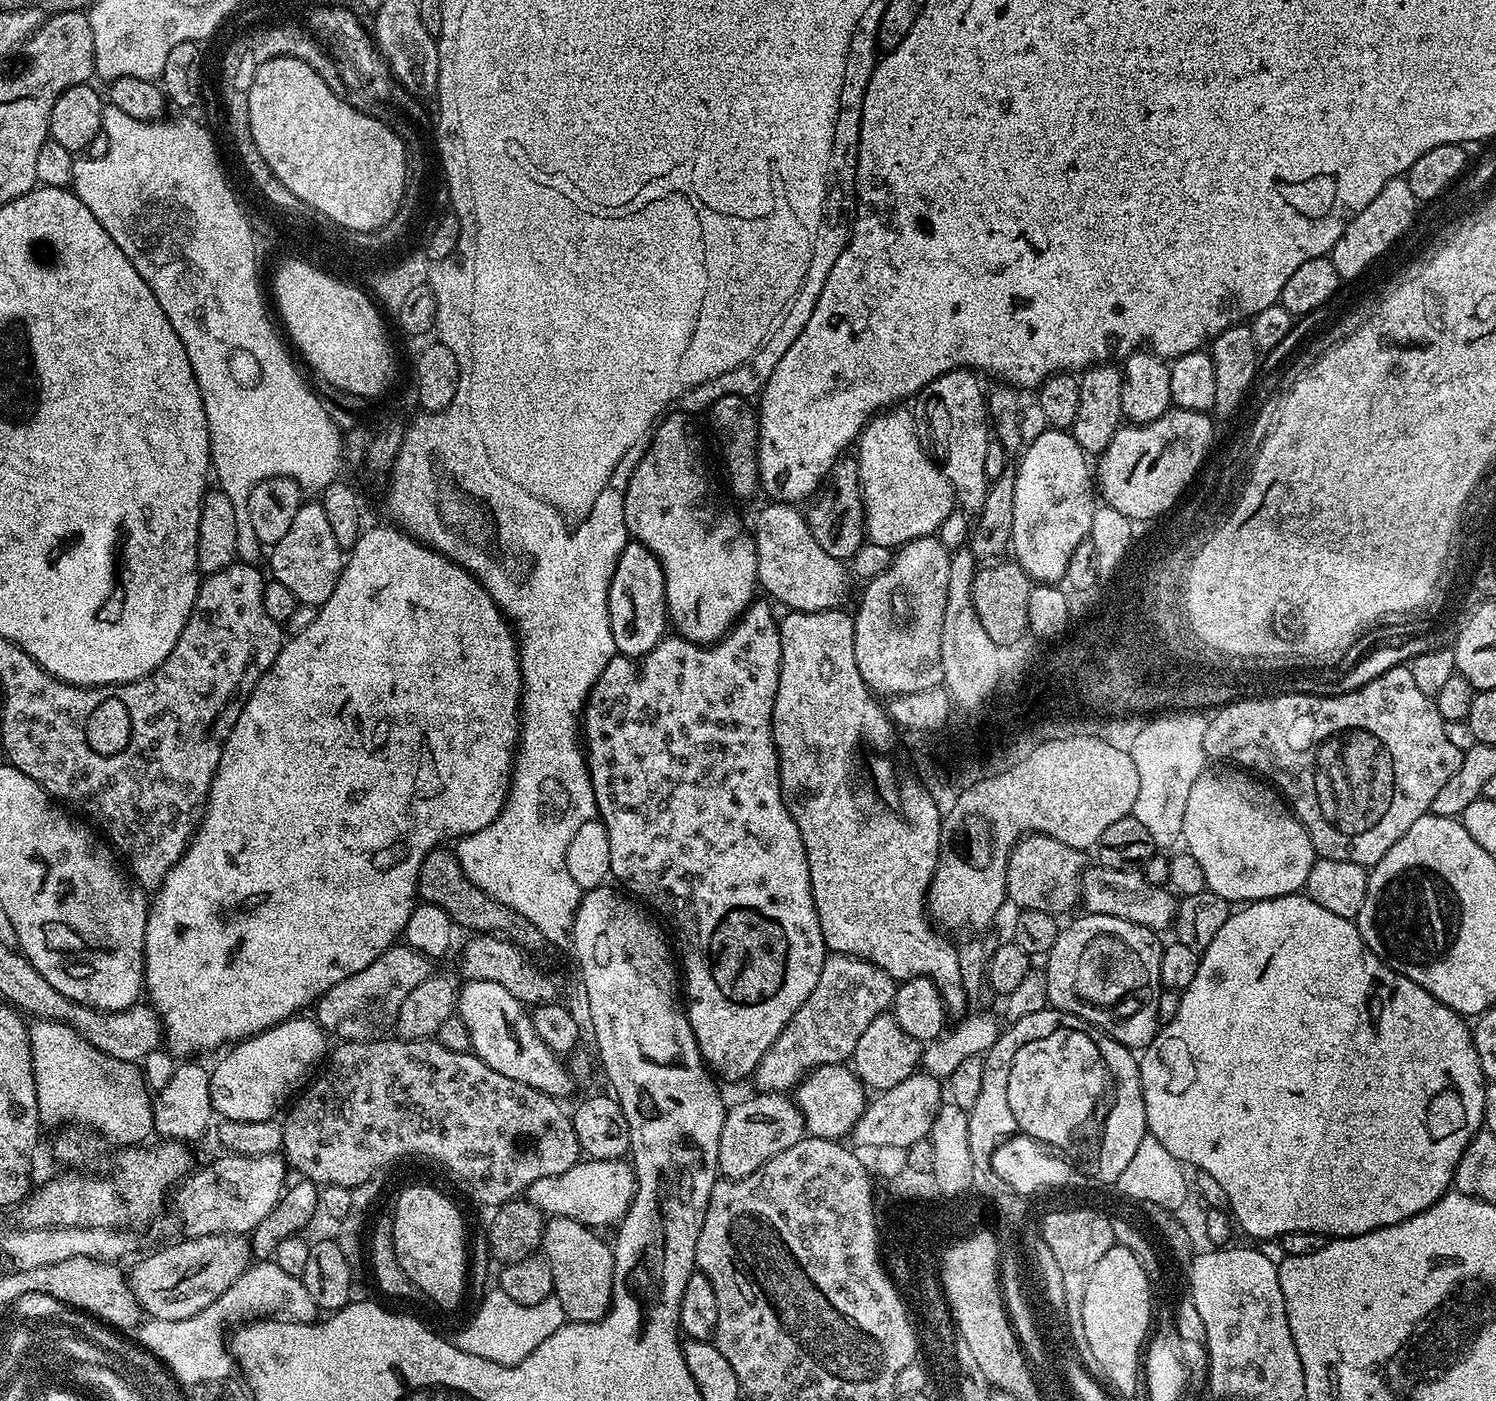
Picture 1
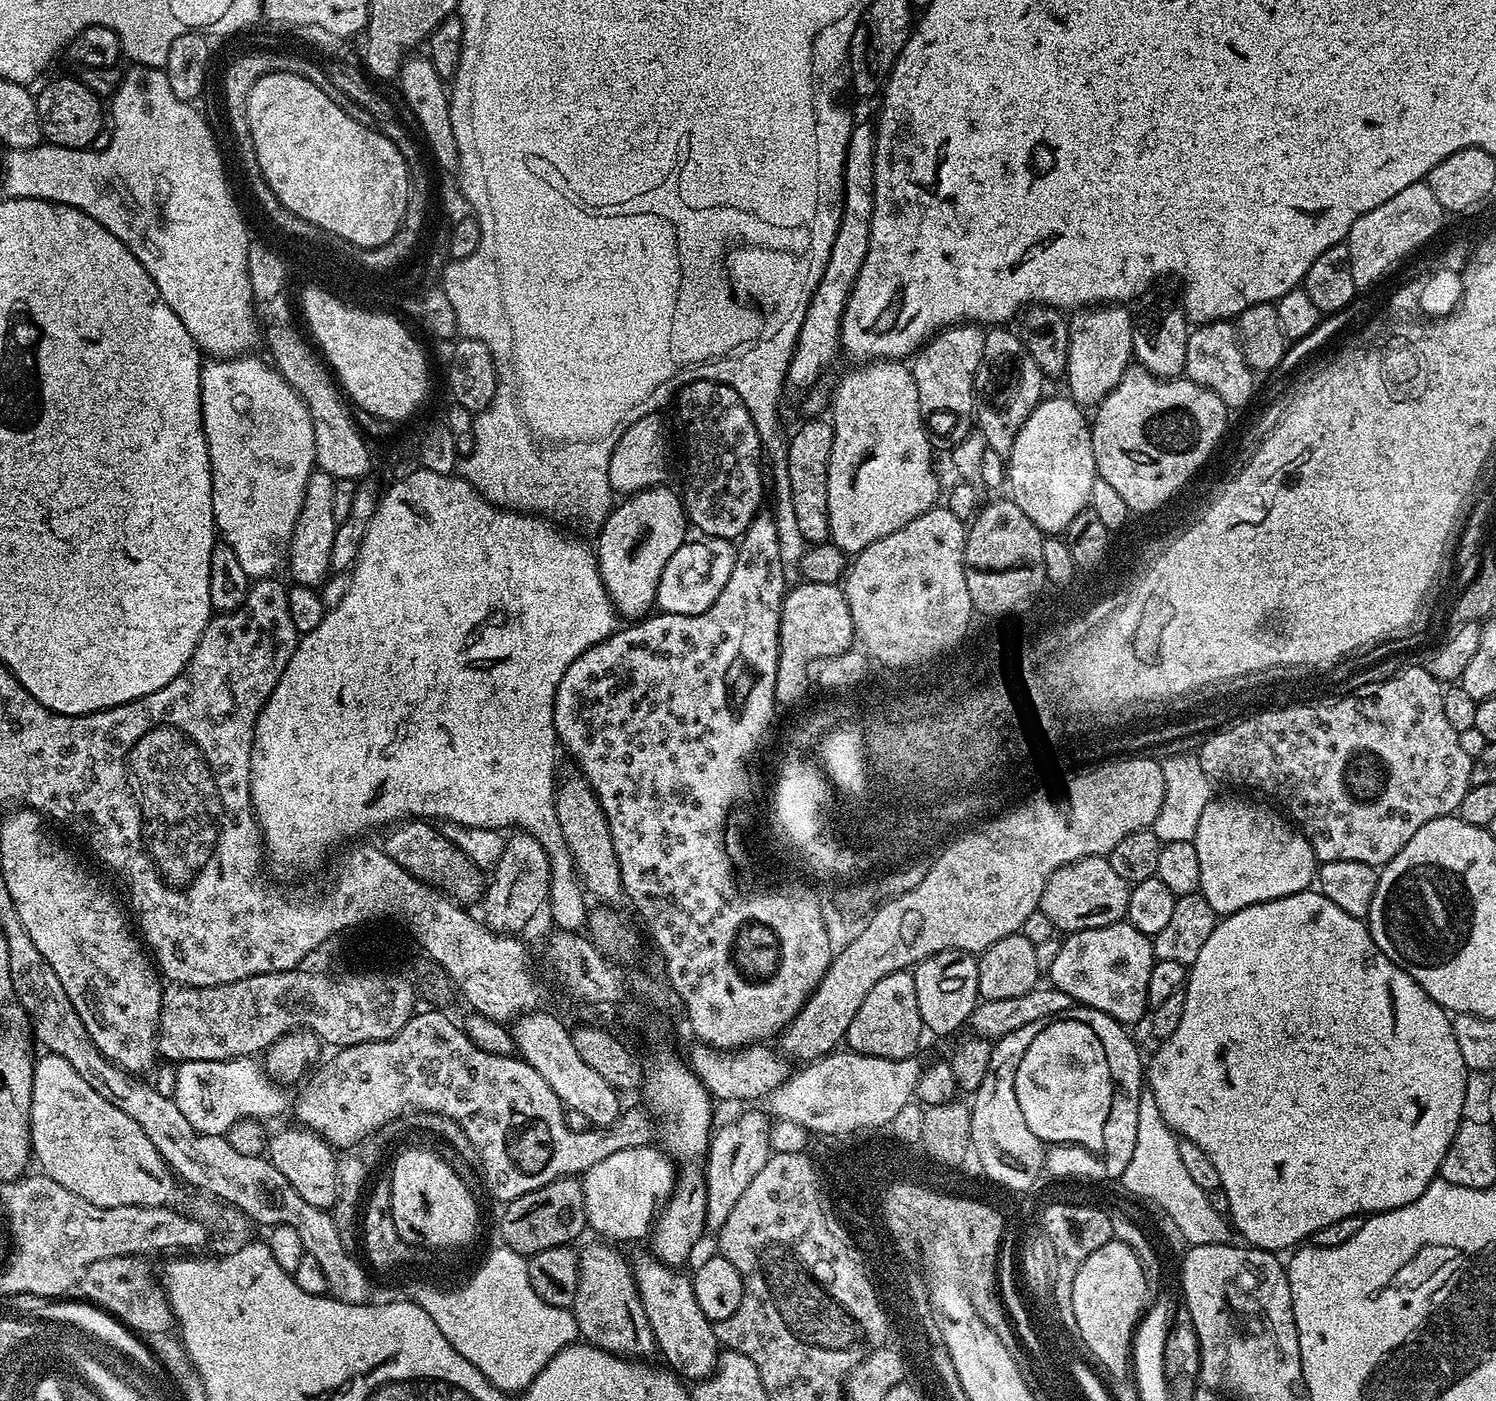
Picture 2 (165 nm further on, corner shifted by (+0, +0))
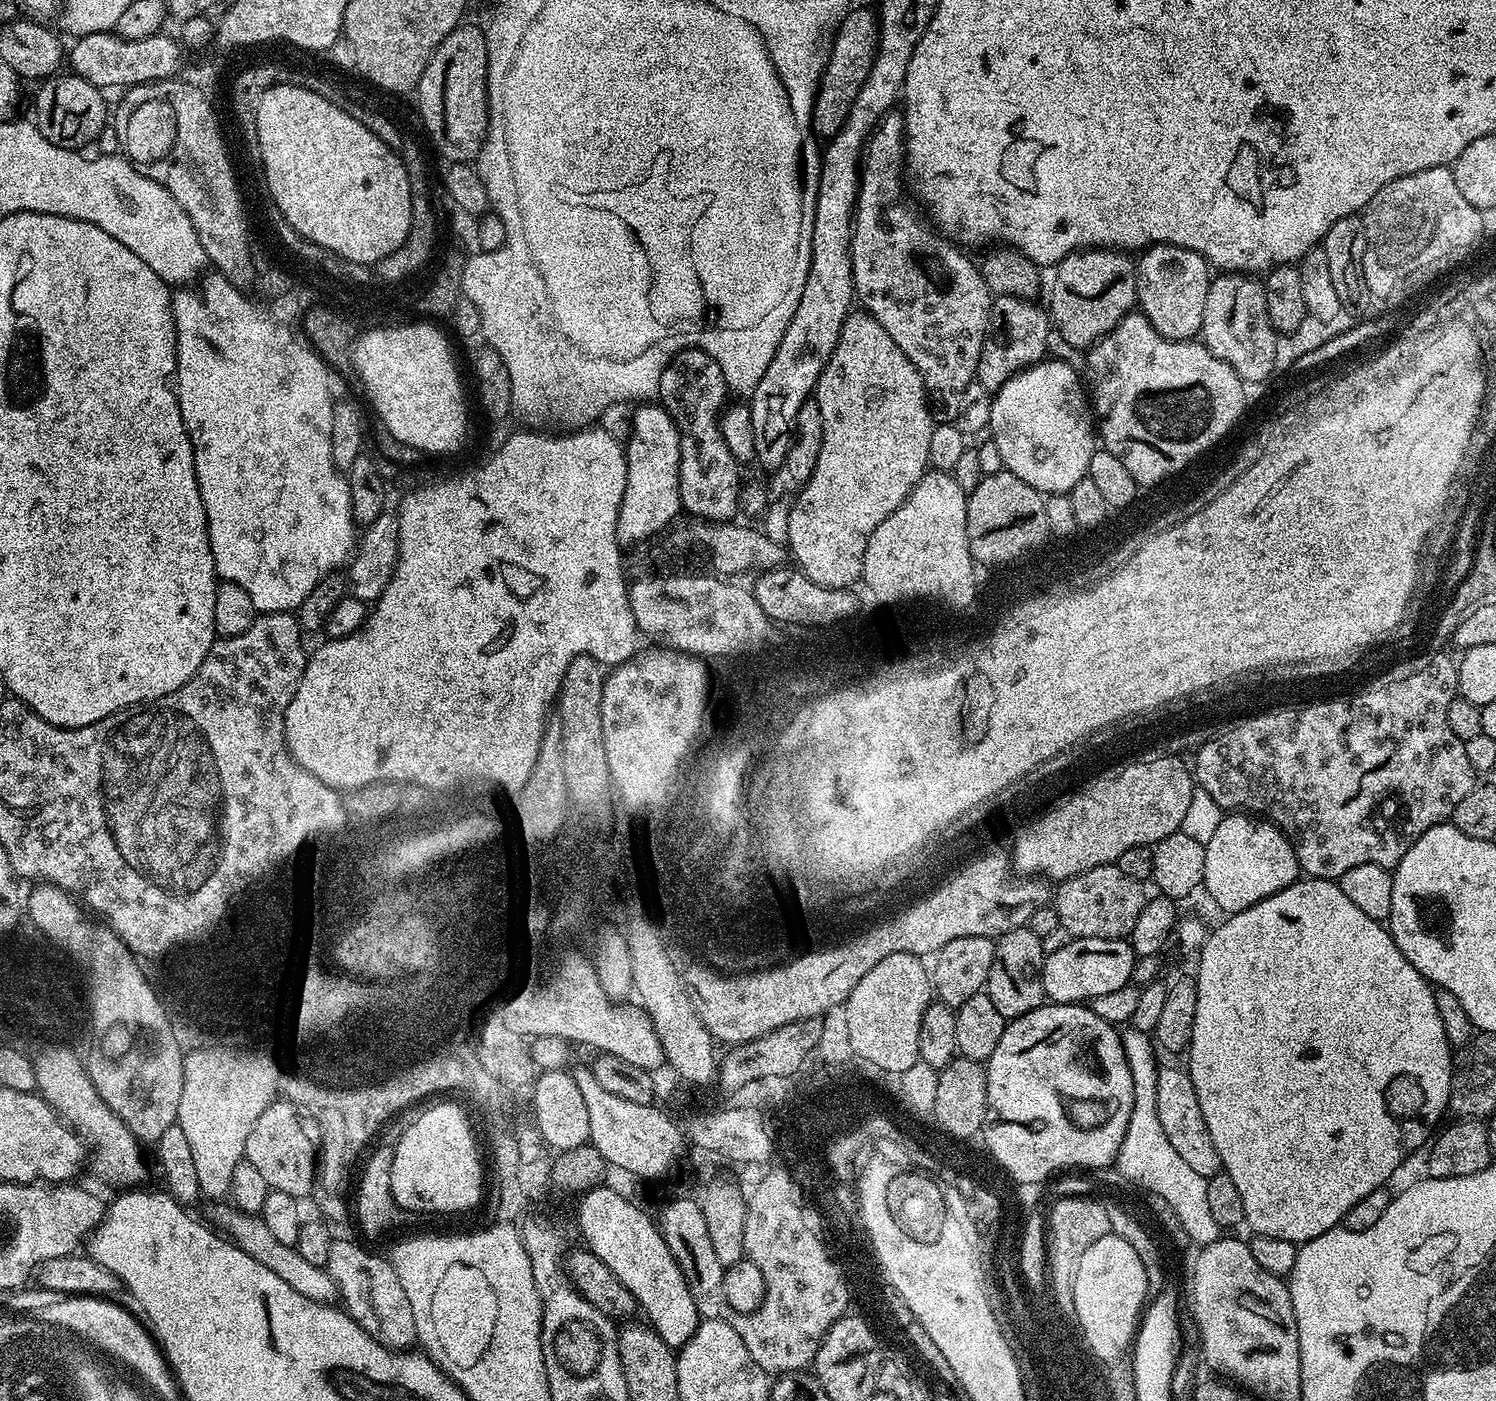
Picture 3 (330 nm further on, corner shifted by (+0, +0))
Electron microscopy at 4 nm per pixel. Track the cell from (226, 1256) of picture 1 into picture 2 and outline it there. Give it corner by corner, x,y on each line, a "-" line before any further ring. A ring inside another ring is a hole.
115,1256
102,1258
81,1274
78,1281
78,1292
83,1299
97,1308
111,1313
121,1324
136,1334
145,1337
160,1333
171,1333
174,1328
172,1307
168,1305
168,1298
157,1277
152,1276
149,1261
142,1256

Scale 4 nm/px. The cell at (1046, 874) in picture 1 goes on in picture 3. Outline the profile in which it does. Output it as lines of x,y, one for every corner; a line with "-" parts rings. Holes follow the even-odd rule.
1115,864
1094,866
1068,880
1059,881
1054,892
1054,907
1060,927
1074,938
1106,938
1122,940
1131,937
1134,922
1142,914
1146,899
1145,885
1134,878
1126,878

